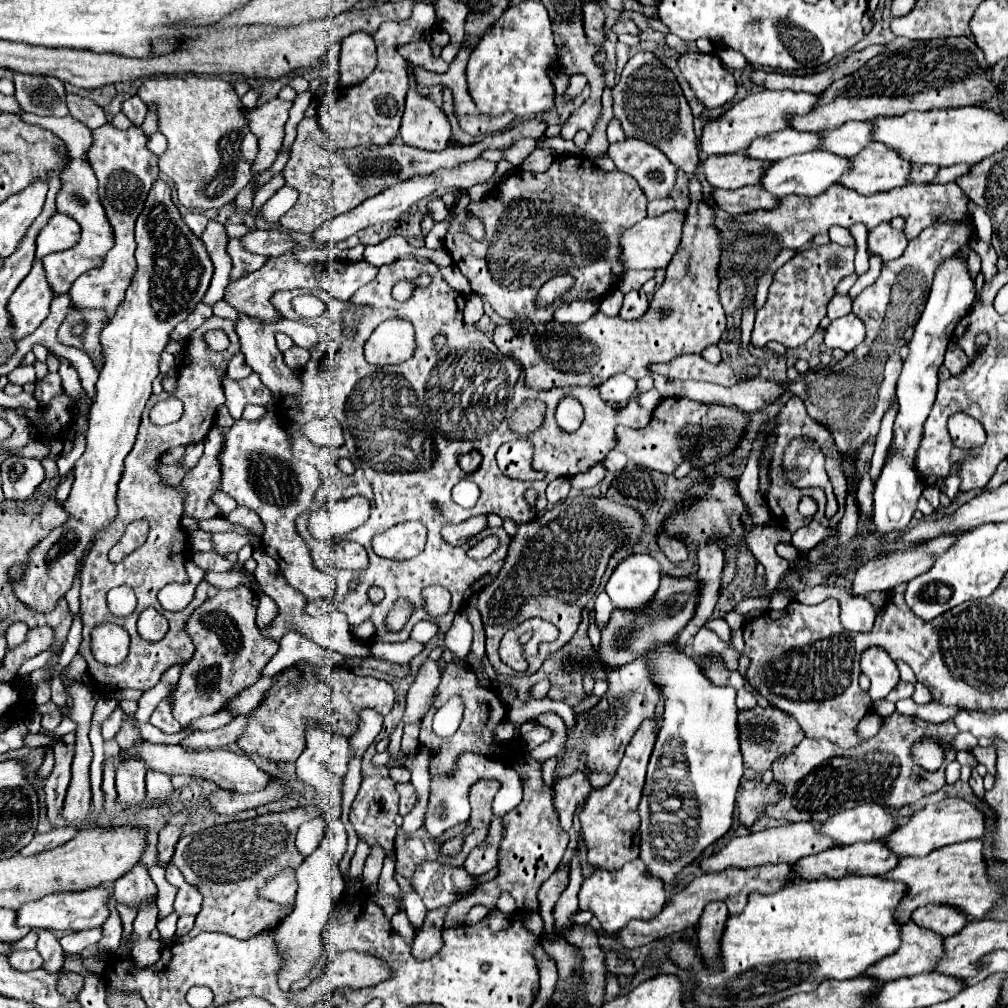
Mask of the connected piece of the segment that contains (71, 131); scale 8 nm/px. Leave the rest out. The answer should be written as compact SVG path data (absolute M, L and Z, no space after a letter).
M21 112L17 114L23 121L48 128L52 132L56 132L56 136L60 136L68 150L70 150L70 158L86 158L86 152L92 144L92 130L78 122L72 116L64 116L62 118L55 116L38 116L32 113Z

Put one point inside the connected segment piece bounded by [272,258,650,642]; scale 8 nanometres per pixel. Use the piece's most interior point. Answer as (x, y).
(406, 452)

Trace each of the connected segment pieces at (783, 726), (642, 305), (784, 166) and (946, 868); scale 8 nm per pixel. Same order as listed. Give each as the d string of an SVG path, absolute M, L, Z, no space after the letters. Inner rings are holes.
M756 706L756 710L752 712L740 712L738 724L740 724L740 746L742 746L744 764L748 768L758 770L760 774L772 768L772 760L776 760L776 756L786 756L804 738L804 732L796 724L796 720L784 716L778 708L762 710L760 706Z
M632 290L624 294L620 316L624 320L638 320L648 310L648 296L644 290Z
M820 150L804 152L800 156L788 156L784 160L776 160L772 164L768 164L768 168L764 170L764 174L760 178L760 186L776 198L784 198L790 194L816 196L818 192L824 192L826 188L836 184L840 180L840 176L848 170L848 164L850 164L848 158L832 156L828 152L820 152Z
M968 840L952 846L938 848L924 858L900 858L896 868L882 874L884 880L898 880L906 884L906 896L900 900L894 912L894 920L900 924L910 920L912 910L926 904L948 904L970 918L982 918L1002 896L1002 888L986 878L986 864L982 858L982 840Z

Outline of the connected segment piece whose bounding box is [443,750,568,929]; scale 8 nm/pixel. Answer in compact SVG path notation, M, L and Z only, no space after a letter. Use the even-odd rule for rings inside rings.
M526 750L512 760L512 768L518 772L522 786L524 786L524 798L504 818L506 834L504 834L502 850L500 850L500 864L498 864L500 876L478 885L470 896L452 904L445 918L443 929L463 925L467 913L476 905L483 905L488 909L494 908L502 892L508 892L516 900L518 910L536 912L538 888L558 868L558 864L564 856L564 850L568 846L568 832L564 832L556 824L556 808L552 804L554 782L550 786L544 784L542 766L544 766L544 760L532 758L530 752L526 752Z

